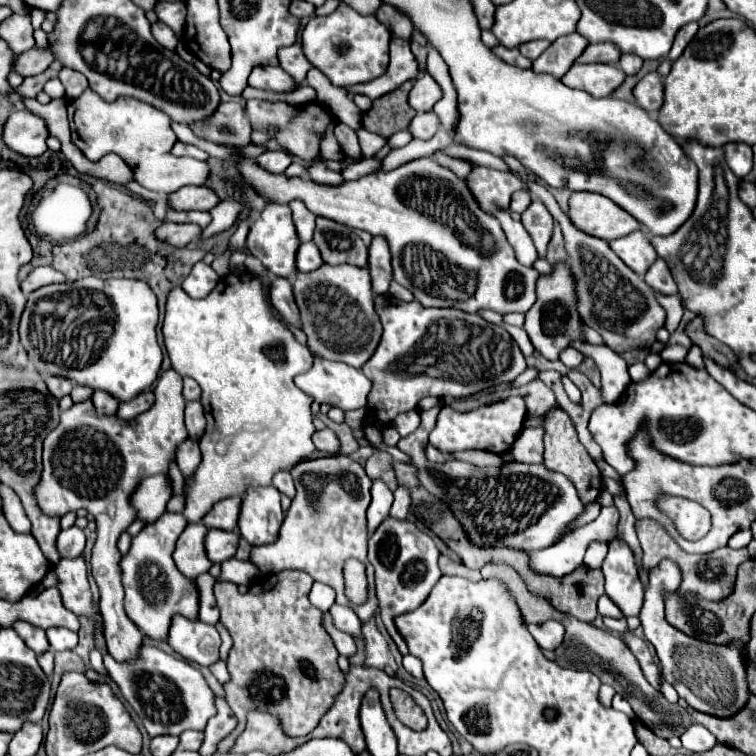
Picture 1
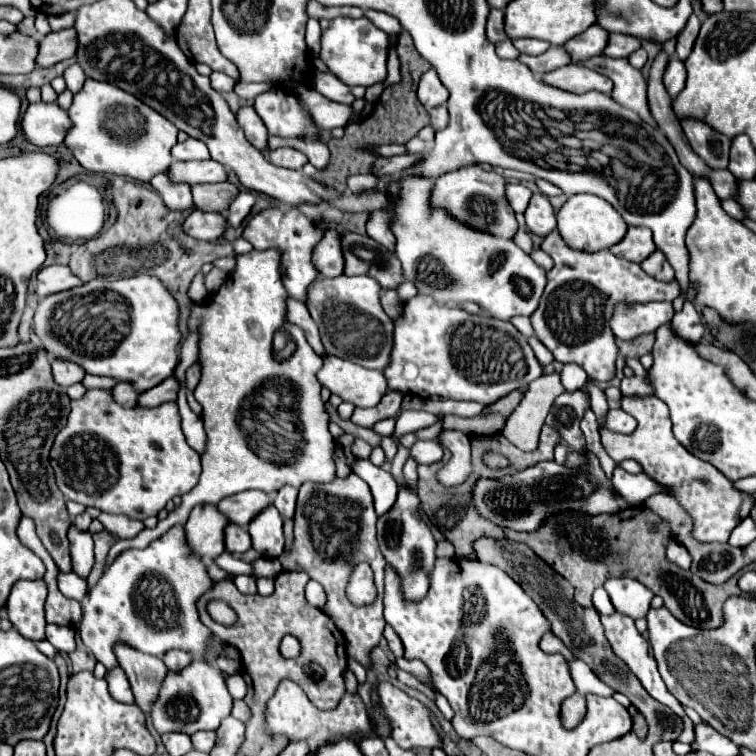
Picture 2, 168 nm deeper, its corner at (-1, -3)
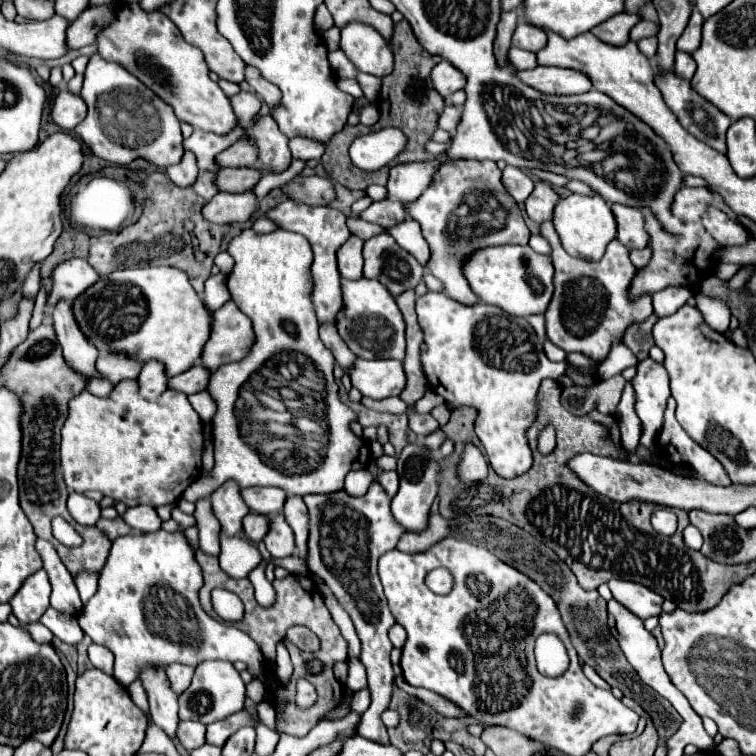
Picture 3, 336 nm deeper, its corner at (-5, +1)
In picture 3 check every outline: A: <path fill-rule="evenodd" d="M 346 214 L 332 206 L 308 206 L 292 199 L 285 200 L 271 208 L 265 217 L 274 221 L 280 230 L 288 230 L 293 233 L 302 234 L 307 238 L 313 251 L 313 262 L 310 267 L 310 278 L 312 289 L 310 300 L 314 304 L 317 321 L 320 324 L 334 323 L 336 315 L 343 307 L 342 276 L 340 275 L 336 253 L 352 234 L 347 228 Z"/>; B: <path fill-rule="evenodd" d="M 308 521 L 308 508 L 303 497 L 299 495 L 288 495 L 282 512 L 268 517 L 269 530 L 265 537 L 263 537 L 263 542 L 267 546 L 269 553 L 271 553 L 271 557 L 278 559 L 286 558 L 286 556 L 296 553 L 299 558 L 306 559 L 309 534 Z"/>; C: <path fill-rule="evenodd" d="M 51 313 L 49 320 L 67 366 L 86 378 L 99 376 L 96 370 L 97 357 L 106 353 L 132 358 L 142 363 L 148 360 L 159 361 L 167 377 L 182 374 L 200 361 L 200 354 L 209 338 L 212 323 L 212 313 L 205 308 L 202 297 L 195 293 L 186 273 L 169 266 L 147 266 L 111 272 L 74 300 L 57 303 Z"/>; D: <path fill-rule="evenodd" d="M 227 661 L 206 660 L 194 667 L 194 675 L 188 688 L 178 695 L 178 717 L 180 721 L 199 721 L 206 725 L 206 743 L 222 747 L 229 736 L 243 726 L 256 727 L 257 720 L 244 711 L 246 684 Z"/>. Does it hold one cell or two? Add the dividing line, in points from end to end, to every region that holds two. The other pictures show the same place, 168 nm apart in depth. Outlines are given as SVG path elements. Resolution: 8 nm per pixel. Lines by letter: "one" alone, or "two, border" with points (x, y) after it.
A: one
B: two, border (283, 512), (284, 519), (293, 532), (295, 552)
C: two, border (72, 301), (72, 316), (84, 336), (99, 353)
D: two, border (243, 710), (236, 711), (206, 725)

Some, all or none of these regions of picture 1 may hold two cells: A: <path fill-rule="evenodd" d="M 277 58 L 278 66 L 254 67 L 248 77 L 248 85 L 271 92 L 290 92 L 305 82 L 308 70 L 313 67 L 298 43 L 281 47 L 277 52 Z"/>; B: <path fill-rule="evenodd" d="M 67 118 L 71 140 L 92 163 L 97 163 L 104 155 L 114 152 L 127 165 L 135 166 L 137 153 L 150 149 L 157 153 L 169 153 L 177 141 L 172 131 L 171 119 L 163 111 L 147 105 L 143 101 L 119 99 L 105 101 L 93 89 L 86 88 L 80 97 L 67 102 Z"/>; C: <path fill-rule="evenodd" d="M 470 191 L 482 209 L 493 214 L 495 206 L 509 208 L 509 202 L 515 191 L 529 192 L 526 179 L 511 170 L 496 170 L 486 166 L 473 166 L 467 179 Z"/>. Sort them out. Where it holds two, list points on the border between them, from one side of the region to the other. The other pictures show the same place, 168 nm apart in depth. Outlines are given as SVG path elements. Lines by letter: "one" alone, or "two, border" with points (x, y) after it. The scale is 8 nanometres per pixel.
A: two, border (278, 66), (289, 76), (297, 86)
B: one
C: one

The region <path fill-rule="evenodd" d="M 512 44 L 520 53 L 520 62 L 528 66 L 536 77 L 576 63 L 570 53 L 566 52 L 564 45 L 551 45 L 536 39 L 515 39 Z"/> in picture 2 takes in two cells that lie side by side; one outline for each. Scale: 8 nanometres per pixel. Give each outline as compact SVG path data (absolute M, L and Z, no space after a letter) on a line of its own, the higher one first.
M515 39L512 40L512 44L517 48L520 54L529 56L543 54L552 46L543 40L536 39Z
M552 45L548 48L547 52L538 54L537 56L529 56L520 54L518 59L522 64L529 67L529 70L535 74L536 77L546 74L546 72L552 72L556 68L575 64L572 60L570 53L566 52L564 45Z

